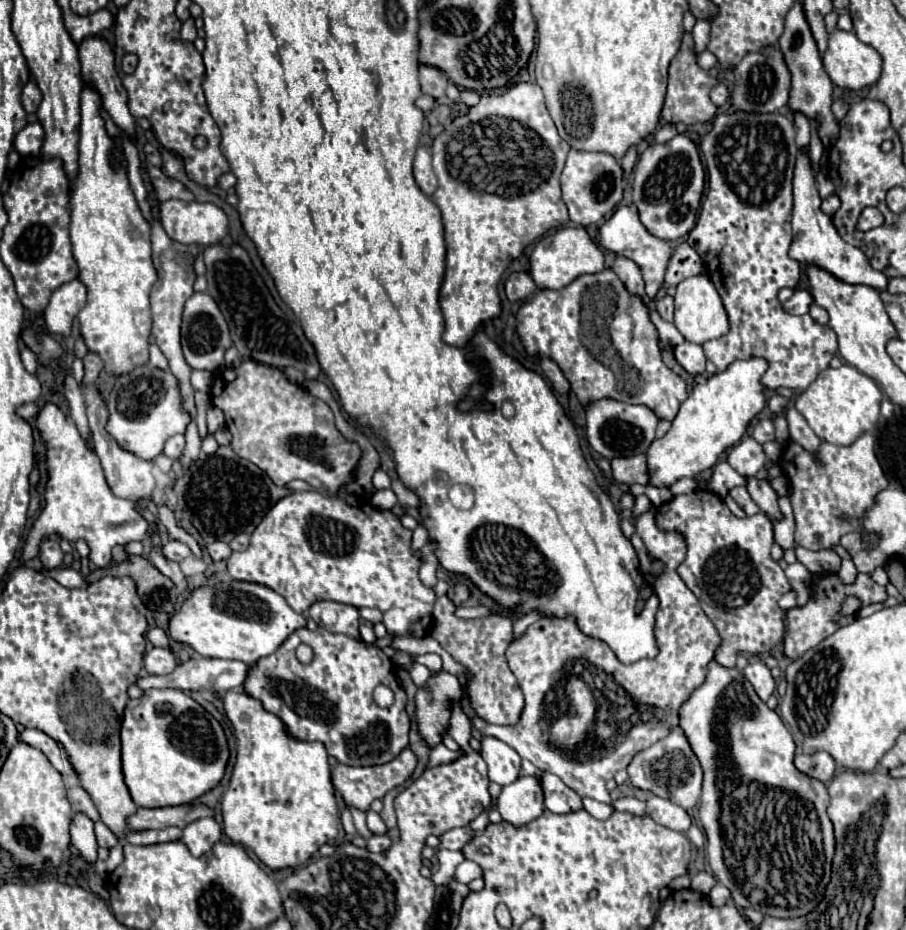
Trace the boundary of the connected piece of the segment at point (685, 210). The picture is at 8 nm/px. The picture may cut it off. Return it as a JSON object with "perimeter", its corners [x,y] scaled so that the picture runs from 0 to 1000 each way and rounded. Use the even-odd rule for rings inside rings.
{"perimeter":[[[746,145],[737,154],[717,156],[700,180],[698,218],[704,223],[709,242],[726,257],[751,259],[768,242],[768,227],[777,205],[777,182],[770,158],[757,145]]]}

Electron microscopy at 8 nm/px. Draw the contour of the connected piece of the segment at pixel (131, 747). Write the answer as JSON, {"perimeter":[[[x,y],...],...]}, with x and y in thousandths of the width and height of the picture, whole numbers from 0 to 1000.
{"perimeter":[[[163,741],[155,752],[143,752],[132,792],[137,838],[152,868],[214,863],[245,840],[254,816],[245,780],[199,741]]]}

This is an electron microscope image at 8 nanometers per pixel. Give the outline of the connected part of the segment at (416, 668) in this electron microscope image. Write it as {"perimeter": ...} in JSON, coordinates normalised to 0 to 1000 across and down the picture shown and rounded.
{"perimeter":[[[455,713],[455,722],[453,722],[453,728],[455,728],[455,732],[457,732],[461,739],[468,739],[468,737],[470,737],[470,730],[475,728],[475,724],[472,724],[472,722],[468,722],[468,715]]]}

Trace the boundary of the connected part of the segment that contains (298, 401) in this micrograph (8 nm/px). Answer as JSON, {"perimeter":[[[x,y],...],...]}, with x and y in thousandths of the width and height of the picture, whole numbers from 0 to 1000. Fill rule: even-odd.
{"perimeter":[[[276,386],[269,388],[263,397],[247,397],[243,403],[238,403],[238,410],[236,410],[236,414],[234,414],[234,435],[243,438],[243,440],[247,442],[247,446],[249,446],[249,459],[256,463],[256,483],[258,483],[258,487],[263,487],[267,494],[274,494],[274,496],[278,496],[280,500],[285,500],[289,506],[294,506],[296,513],[298,513],[305,522],[316,522],[316,519],[320,519],[320,517],[325,517],[325,515],[333,515],[333,517],[342,519],[342,522],[349,524],[349,526],[373,528],[375,524],[380,524],[382,519],[389,517],[389,509],[391,509],[391,504],[393,504],[393,500],[395,500],[395,496],[397,496],[397,491],[400,491],[397,478],[395,478],[393,474],[384,474],[384,472],[371,461],[371,457],[369,457],[369,444],[366,444],[366,440],[364,440],[355,429],[344,427],[336,416],[329,416],[327,412],[318,410],[318,405],[316,405],[309,397],[302,397],[302,395],[298,395],[298,392],[289,392],[289,390],[283,390],[283,388],[276,388]]]}

